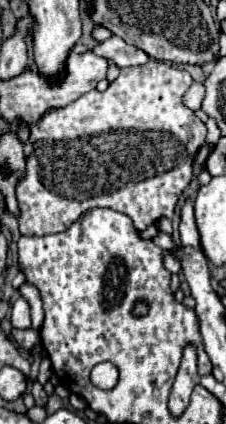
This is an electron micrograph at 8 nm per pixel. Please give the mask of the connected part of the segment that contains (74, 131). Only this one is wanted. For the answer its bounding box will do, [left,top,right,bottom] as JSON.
[16,60,206,236]

